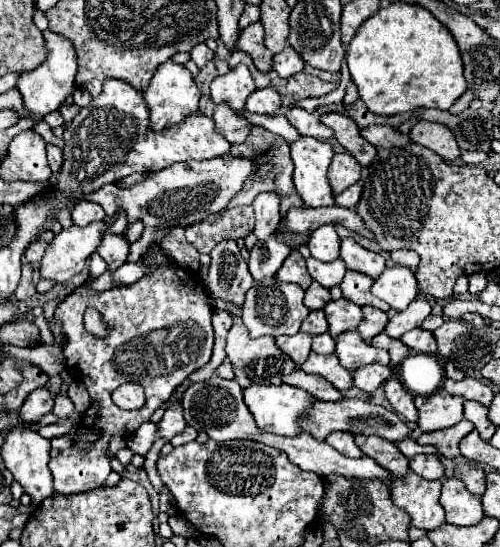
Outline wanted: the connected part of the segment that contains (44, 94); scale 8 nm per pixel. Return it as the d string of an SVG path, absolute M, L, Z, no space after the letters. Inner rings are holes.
M45 30L43 38L45 38L47 58L35 70L19 74L19 80L17 80L17 88L23 96L25 108L35 118L43 118L45 114L57 110L59 104L75 92L75 74L77 74L77 54L75 54L73 44L67 38L61 38L51 30Z

